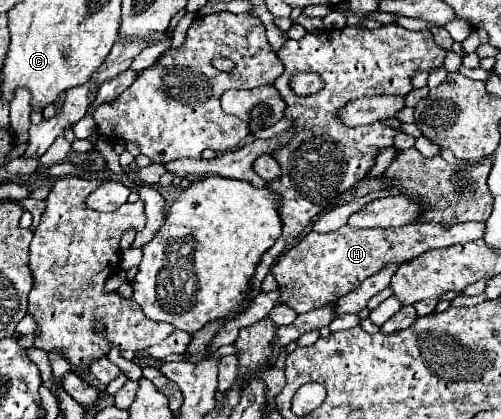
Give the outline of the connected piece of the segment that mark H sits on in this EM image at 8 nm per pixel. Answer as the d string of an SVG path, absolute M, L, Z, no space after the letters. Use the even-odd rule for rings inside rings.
M433 222L429 224L409 224L393 230L377 230L377 228L351 228L343 226L335 232L319 234L309 232L297 246L279 256L271 274L279 284L279 300L277 304L285 304L293 308L297 314L311 312L321 308L337 298L355 290L365 278L373 276L377 270L387 264L403 264L415 256L421 256L433 248L447 248L453 244L463 244L471 240L479 240L485 234L485 222L465 222L451 228L441 228Z

